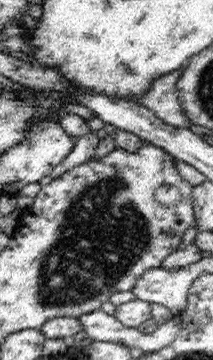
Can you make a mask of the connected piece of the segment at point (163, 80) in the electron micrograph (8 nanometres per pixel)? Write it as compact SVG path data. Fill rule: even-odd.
M184 67L178 68L162 77L154 77L142 95L128 95L125 99L150 109L164 123L190 130L193 121L186 115L176 90L184 70Z

